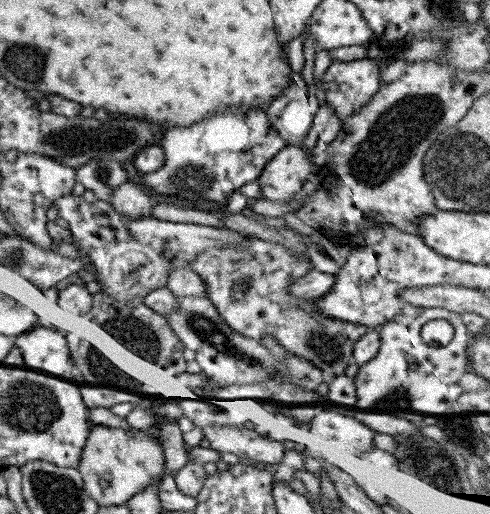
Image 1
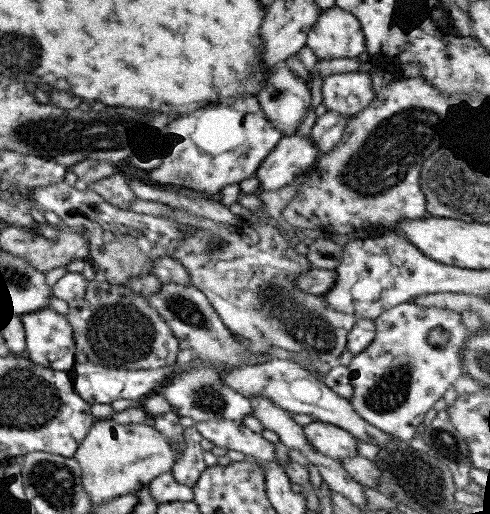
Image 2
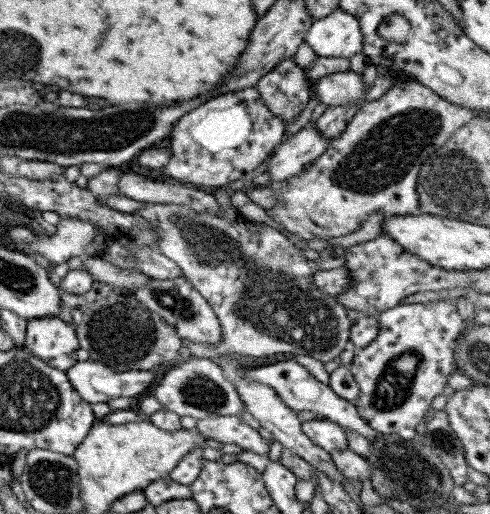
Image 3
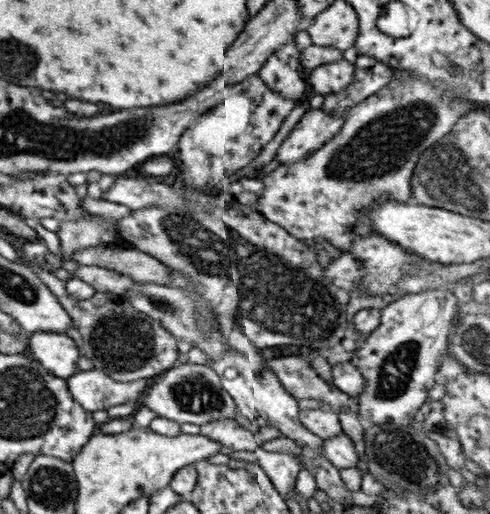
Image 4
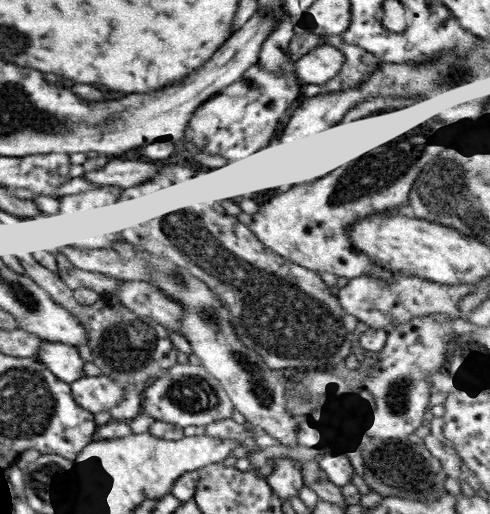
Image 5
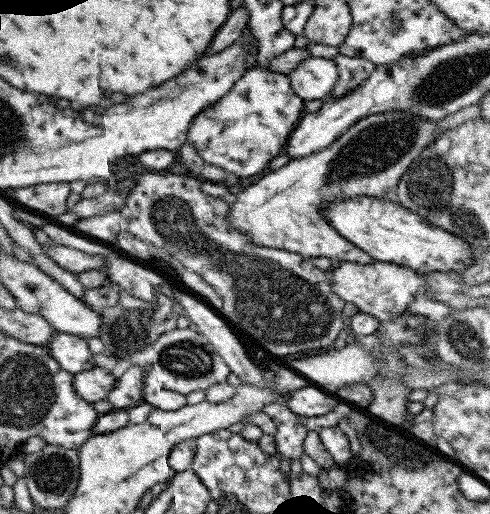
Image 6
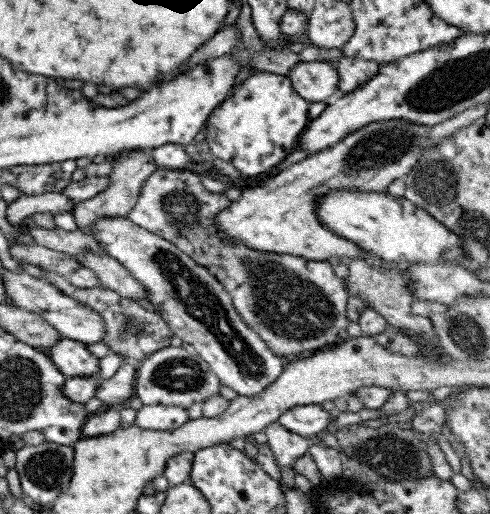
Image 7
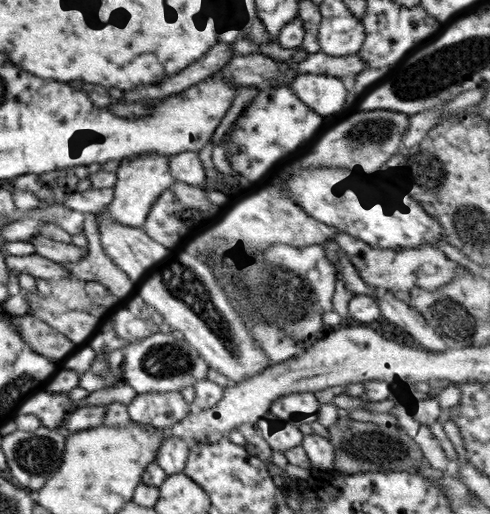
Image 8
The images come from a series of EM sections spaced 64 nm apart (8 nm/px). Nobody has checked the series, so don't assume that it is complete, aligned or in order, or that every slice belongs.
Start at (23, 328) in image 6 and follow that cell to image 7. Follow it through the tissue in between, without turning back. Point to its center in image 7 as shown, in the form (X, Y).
(29, 327)

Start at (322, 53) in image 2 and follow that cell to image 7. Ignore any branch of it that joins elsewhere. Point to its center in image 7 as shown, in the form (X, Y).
(331, 24)

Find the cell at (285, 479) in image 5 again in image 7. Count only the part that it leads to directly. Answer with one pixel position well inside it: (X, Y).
(286, 447)

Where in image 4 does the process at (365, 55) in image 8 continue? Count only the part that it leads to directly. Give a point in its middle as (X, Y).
(439, 47)

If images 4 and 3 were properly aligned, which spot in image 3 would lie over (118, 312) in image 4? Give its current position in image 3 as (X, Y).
(118, 303)

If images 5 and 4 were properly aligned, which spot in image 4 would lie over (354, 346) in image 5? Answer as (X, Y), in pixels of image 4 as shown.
(350, 322)

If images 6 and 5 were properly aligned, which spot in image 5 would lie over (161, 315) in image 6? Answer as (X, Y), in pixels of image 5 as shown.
(159, 347)

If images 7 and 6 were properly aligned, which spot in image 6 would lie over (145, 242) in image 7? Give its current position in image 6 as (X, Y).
(136, 246)

